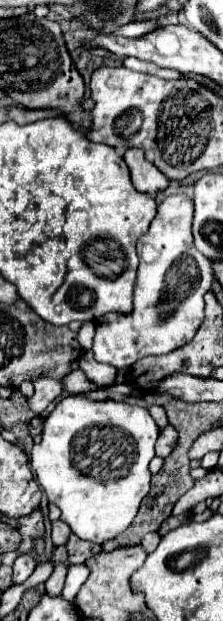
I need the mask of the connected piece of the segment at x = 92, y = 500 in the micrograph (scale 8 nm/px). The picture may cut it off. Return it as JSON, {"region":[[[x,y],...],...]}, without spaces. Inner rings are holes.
{"region":[[[65,396],[45,418],[43,440],[31,448],[31,466],[49,502],[59,506],[61,520],[83,540],[105,542],[119,536],[135,518],[141,500],[149,492],[149,462],[155,456],[159,426],[143,406],[115,400],[91,400],[87,396]]]}

